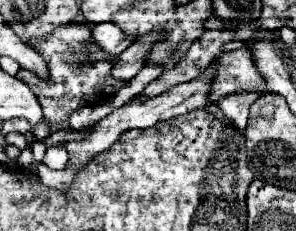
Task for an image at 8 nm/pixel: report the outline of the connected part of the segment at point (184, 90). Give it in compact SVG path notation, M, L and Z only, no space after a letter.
M213 60L197 78L189 80L189 82L183 82L183 84L177 84L173 88L169 88L167 92L147 100L147 102L129 102L121 108L117 108L115 112L111 112L107 118L103 118L101 122L95 124L93 132L81 141L65 142L63 147L69 152L69 164L67 168L63 170L51 170L44 163L40 162L37 167L37 176L41 178L41 182L45 186L53 186L53 188L67 188L67 184L73 180L75 176L75 168L87 164L95 154L107 150L117 138L121 132L125 130L131 130L131 128L151 128L151 124L157 124L157 122L165 122L165 120L171 120L175 116L181 116L181 114L187 114L191 110L197 110L197 108L203 108L209 104L209 90L213 86L213 78L217 76L217 70L219 70L219 60Z

